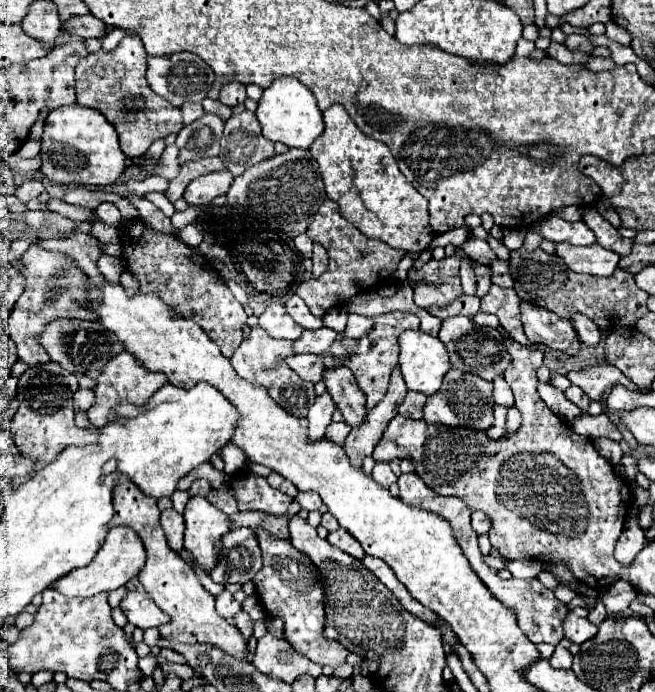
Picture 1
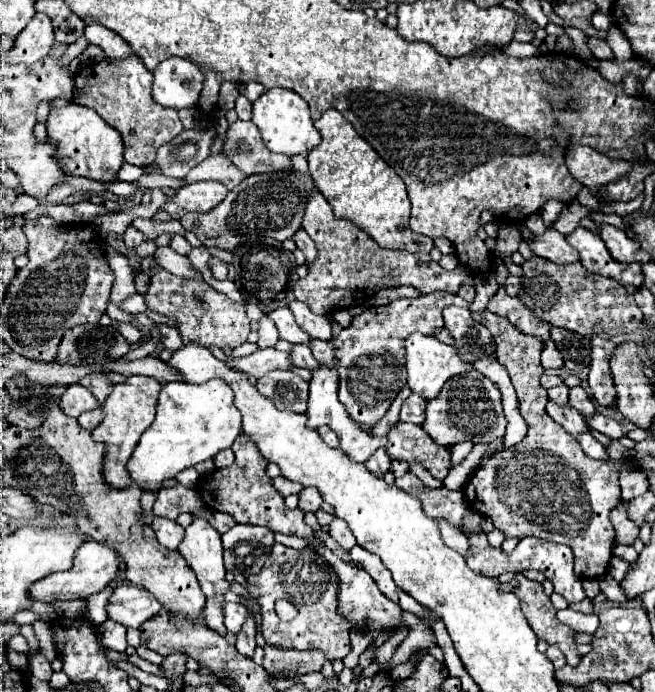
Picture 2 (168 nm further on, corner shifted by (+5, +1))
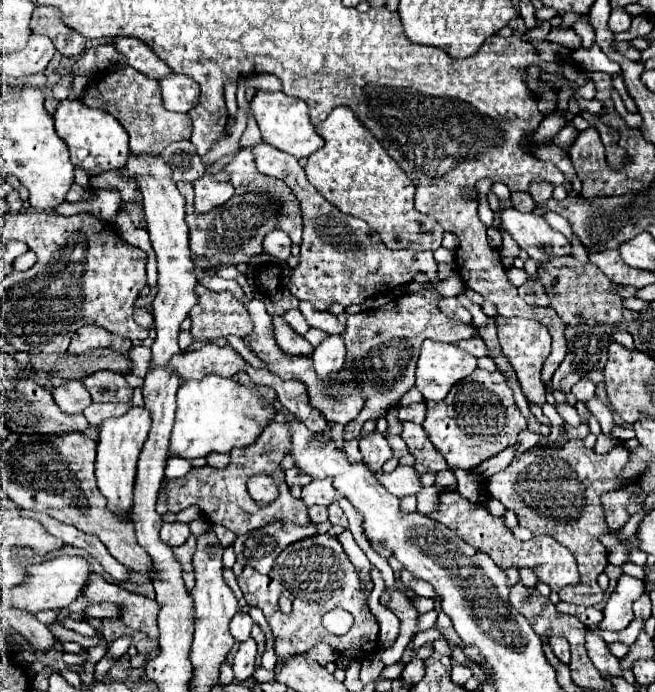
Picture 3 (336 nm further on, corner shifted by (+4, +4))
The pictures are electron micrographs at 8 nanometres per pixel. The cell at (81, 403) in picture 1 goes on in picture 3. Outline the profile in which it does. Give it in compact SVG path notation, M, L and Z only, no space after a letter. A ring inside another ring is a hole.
M68 381L64 385L54 387L52 397L66 413L82 413L92 403L88 389L80 381Z

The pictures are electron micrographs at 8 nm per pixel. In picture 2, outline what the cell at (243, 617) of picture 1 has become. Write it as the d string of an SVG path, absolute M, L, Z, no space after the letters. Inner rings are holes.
M249 616L247 620L245 620L245 624L241 626L241 630L237 632L237 650L239 650L239 654L243 654L243 656L253 656L253 650L255 650L255 634L257 634L257 630L255 630L255 620Z

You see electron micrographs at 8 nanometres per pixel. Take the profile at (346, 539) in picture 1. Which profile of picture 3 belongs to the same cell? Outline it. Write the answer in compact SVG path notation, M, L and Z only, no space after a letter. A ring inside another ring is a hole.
M332 503L332 505L328 507L328 511L330 511L330 521L332 521L332 525L342 525L342 527L348 527L346 515L344 515L344 511L338 507L338 503Z

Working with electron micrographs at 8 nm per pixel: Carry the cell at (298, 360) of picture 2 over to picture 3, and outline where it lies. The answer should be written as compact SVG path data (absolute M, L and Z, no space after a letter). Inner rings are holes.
M274 317L274 333L276 333L276 341L284 353L288 353L288 355L312 355L314 349L304 341L304 337L296 335L292 331L292 327L286 325L286 321L282 317Z

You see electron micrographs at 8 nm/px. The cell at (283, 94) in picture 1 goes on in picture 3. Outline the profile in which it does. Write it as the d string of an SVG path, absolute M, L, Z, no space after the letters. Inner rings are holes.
M258 91L254 95L254 99L250 101L250 109L252 109L252 115L254 115L258 127L260 127L262 141L284 151L284 153L294 155L296 159L310 157L324 145L324 139L314 131L314 127L310 123L308 105L302 99L294 99L294 97L286 95L284 91L276 91L276 93Z

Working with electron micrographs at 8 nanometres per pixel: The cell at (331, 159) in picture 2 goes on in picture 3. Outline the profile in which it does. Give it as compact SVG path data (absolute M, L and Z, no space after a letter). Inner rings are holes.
M336 107L328 119L316 125L326 145L308 157L306 177L322 193L326 201L342 213L366 221L390 249L436 251L442 245L444 229L428 215L416 211L416 187L408 175L388 157L378 139L358 121L352 109Z

